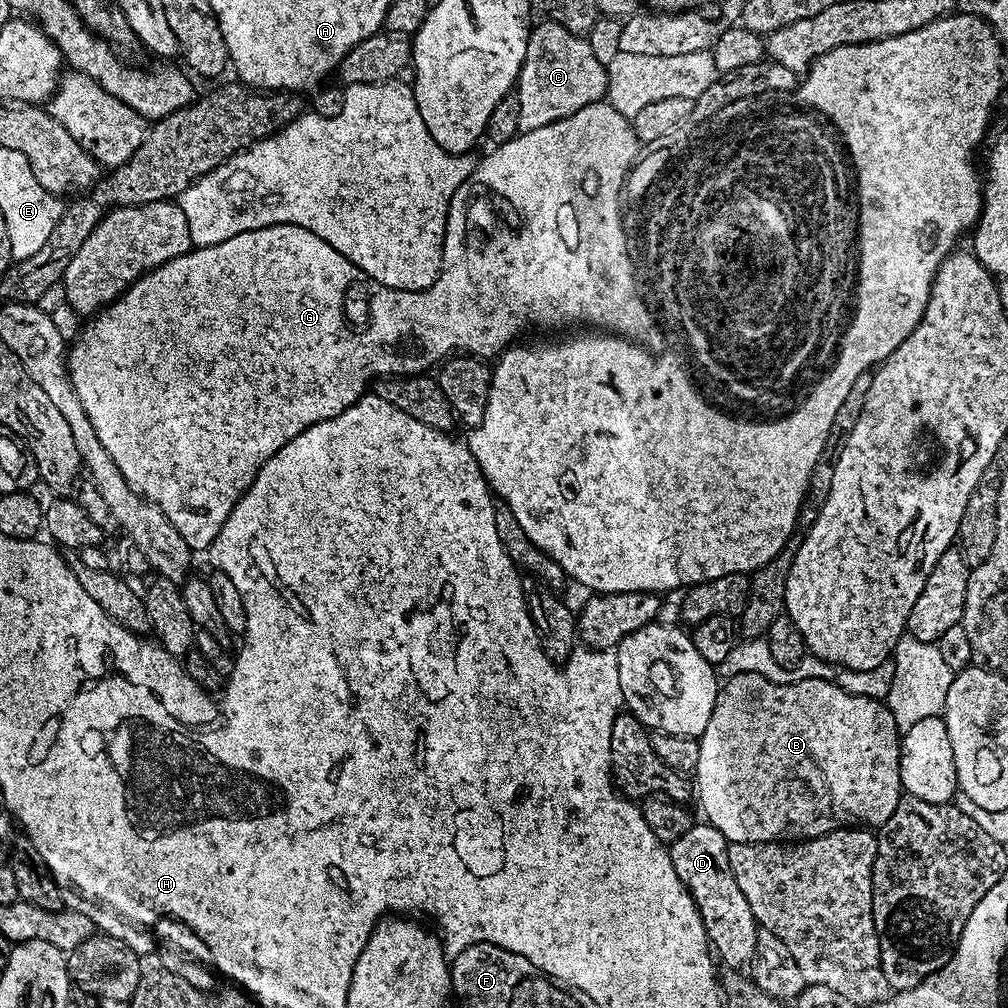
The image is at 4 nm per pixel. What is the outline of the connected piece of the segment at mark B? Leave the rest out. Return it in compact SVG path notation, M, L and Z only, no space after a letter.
M758 674L727 677L717 691L714 714L710 714L706 730L698 737L700 753L698 770L694 774L694 796L697 801L700 799L700 808L704 811L703 819L726 836L729 844L774 844L785 838L825 836L838 831L839 828L882 825L896 809L896 800L894 795L892 796L894 768L893 765L892 768L888 765L888 730L890 731L890 717L886 703L847 693L831 679L828 681L800 678L794 684L776 684Z

